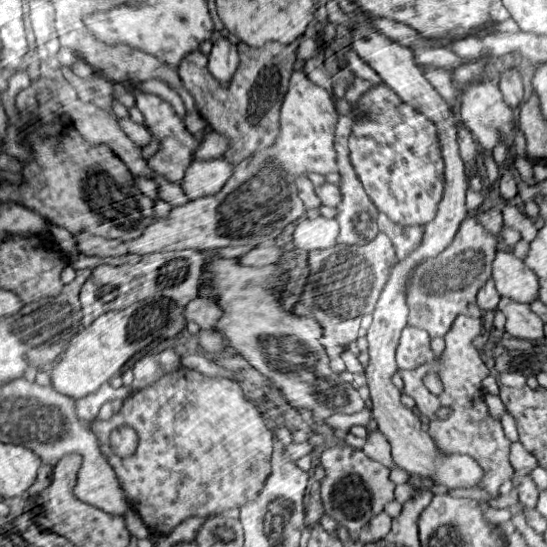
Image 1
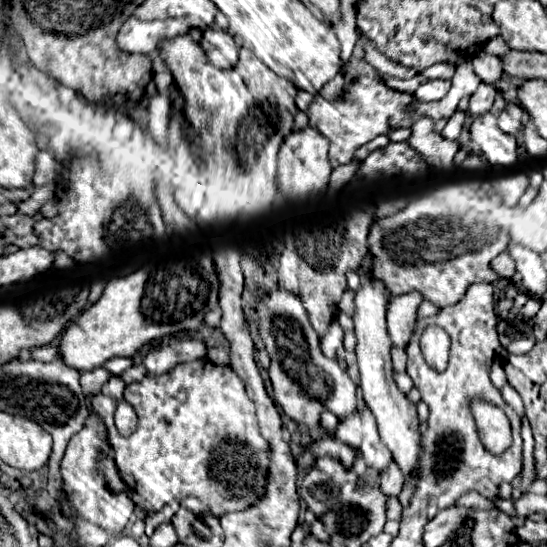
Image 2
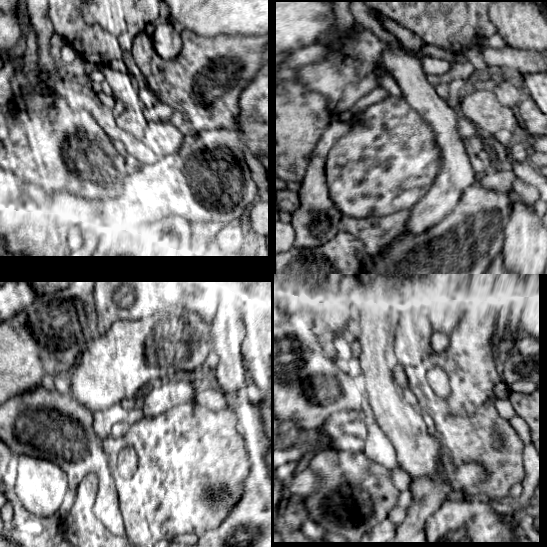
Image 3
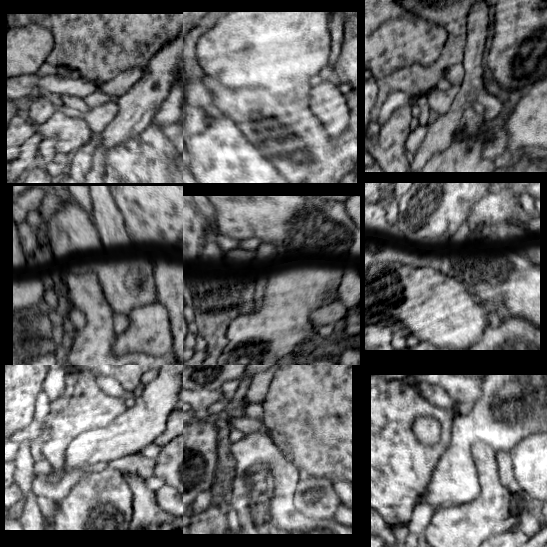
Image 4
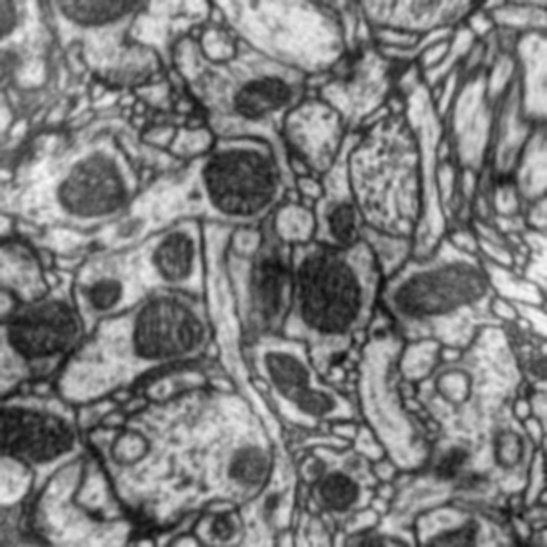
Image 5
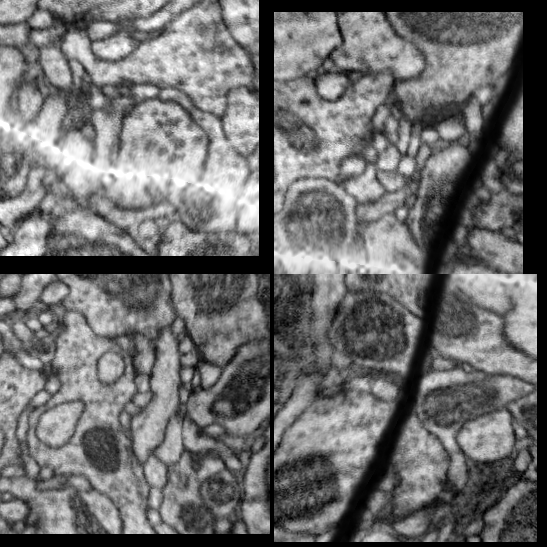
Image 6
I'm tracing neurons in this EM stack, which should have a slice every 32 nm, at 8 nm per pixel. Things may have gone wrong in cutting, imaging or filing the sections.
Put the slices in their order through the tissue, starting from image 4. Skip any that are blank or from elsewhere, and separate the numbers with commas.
4, 1, 3, 5, 2, 6

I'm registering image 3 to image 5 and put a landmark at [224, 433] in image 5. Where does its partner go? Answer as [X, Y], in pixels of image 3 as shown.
[196, 457]

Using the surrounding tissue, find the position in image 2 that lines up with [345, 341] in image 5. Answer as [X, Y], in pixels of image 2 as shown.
[338, 283]

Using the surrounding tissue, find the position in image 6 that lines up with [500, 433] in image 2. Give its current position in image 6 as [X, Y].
[49, 428]

